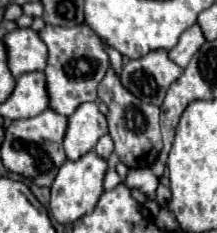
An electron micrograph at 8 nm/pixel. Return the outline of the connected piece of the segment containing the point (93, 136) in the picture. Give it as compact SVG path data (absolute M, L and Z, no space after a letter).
M82 103L74 115L68 117L64 135L64 149L70 161L78 161L84 153L92 151L98 139L106 133L106 117L98 111L96 103Z

